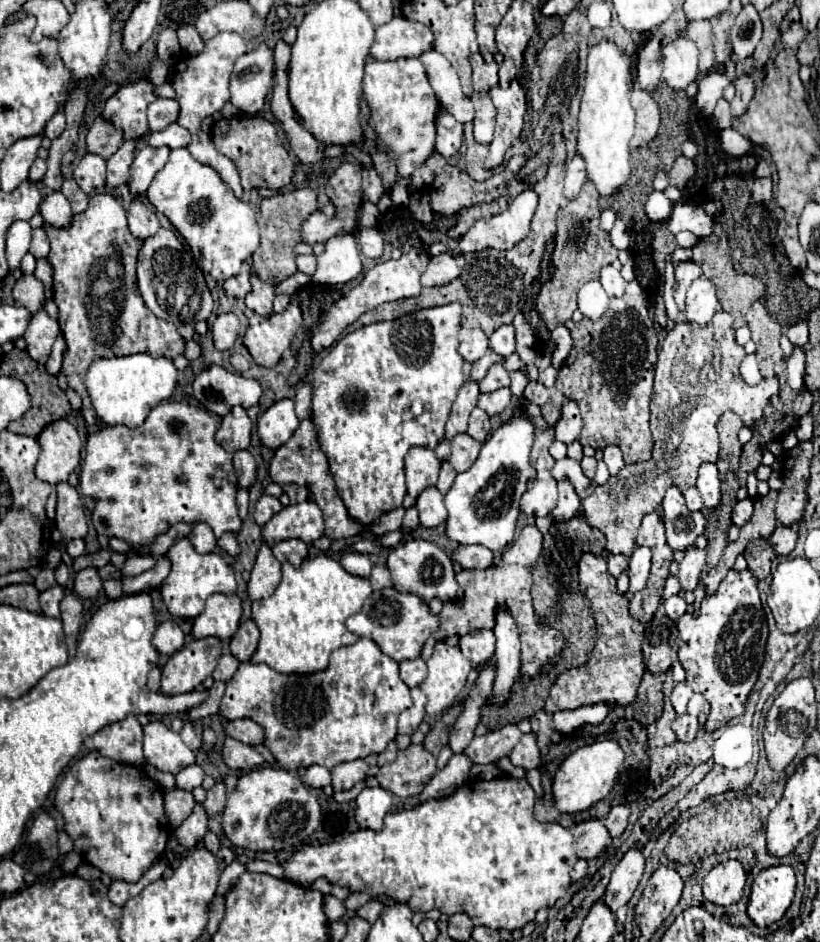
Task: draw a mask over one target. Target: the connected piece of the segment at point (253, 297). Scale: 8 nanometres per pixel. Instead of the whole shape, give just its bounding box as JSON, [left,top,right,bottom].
[245,273,275,315]

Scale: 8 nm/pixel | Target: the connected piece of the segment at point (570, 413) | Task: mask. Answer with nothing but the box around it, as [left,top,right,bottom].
[555,399,583,443]

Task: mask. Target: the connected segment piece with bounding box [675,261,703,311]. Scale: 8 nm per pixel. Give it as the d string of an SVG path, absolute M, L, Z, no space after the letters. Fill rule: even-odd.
M685 261L685 263L677 263L677 267L675 267L675 303L677 303L677 307L683 311L683 307L685 307L685 291L687 291L687 287L691 285L691 281L693 279L697 279L697 277L701 277L703 273L701 273L701 265L697 265L697 263L693 263L693 261Z

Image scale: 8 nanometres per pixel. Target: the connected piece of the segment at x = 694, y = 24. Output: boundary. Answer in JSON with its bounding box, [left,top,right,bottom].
[687,21,715,75]

